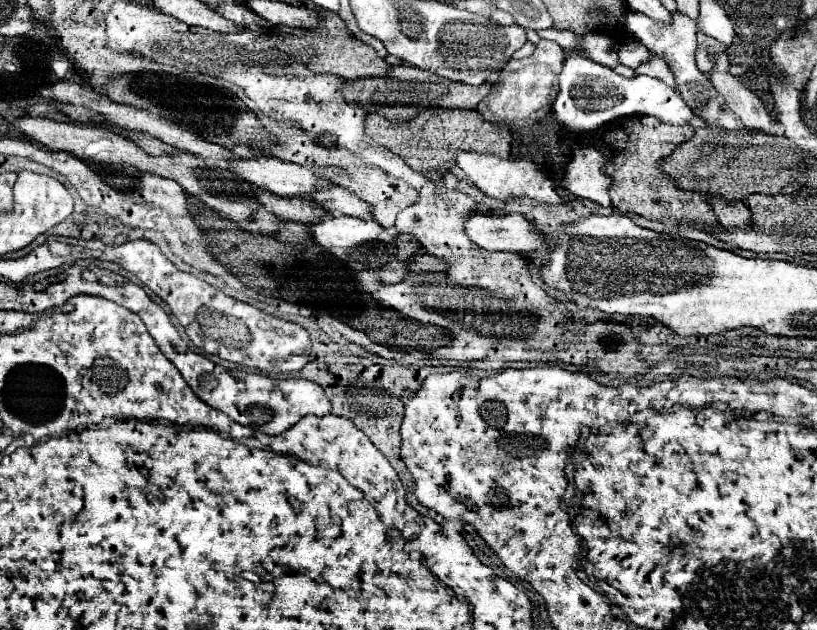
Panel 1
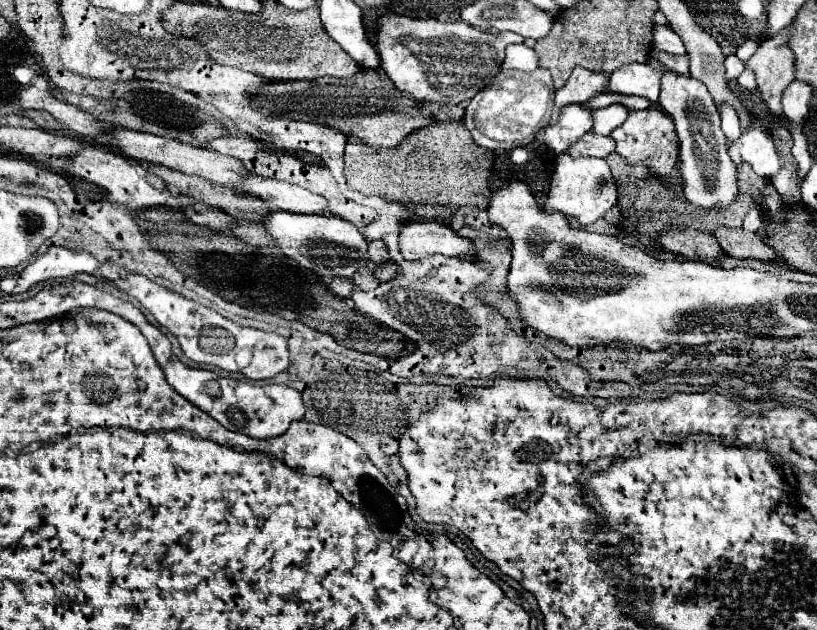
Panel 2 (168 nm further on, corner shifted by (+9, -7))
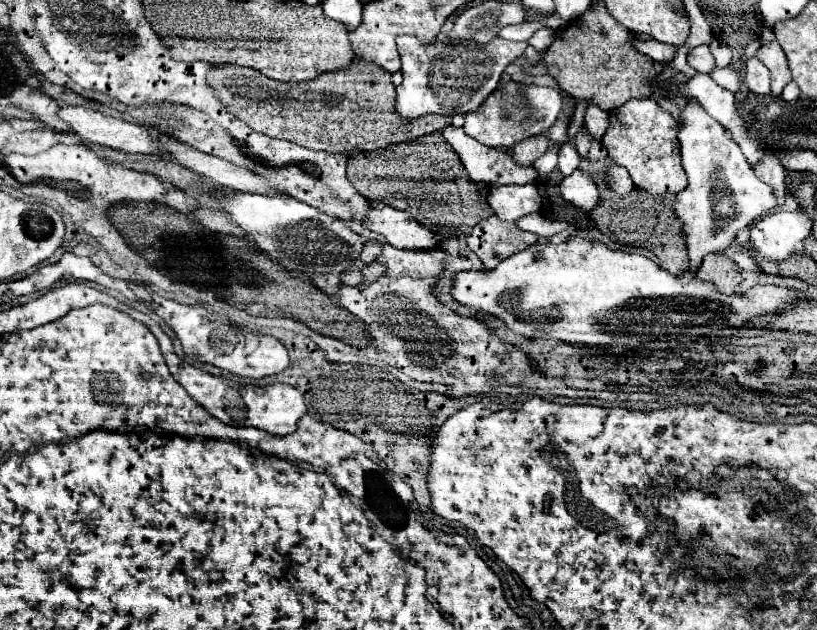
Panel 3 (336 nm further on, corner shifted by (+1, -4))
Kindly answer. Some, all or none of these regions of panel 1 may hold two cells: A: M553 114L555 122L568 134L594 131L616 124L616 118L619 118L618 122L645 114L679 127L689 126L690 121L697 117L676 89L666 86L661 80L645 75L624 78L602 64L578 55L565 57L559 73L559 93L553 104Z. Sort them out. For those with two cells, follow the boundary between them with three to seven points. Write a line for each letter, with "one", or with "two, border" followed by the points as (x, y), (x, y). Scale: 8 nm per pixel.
A: one

